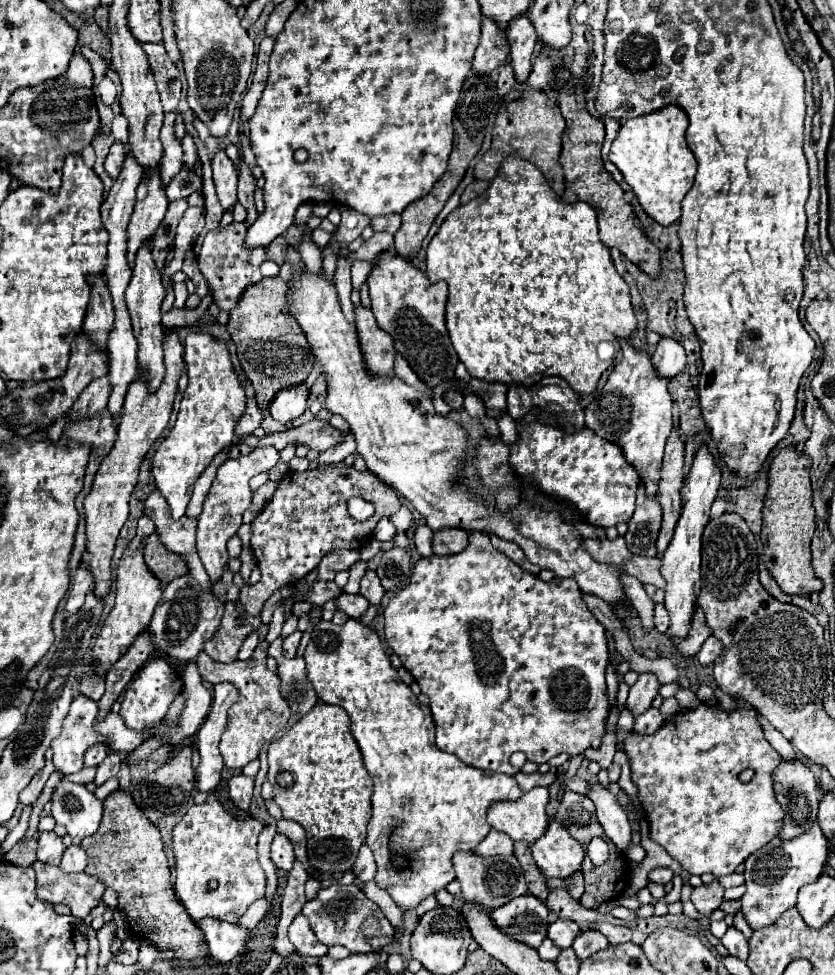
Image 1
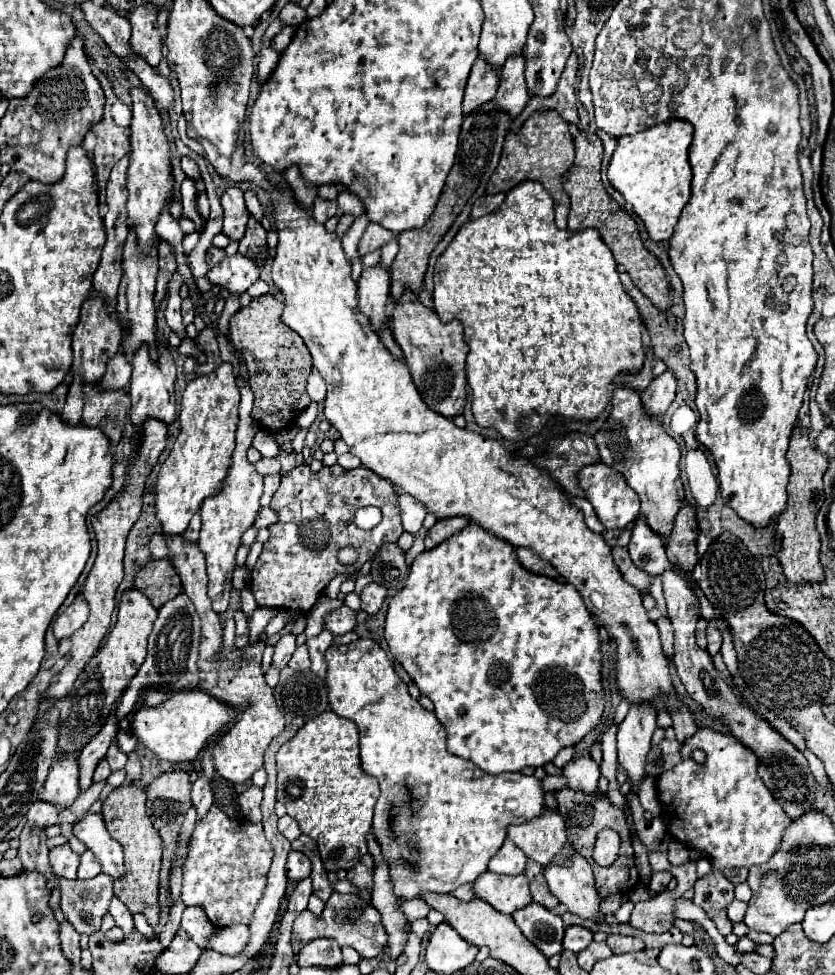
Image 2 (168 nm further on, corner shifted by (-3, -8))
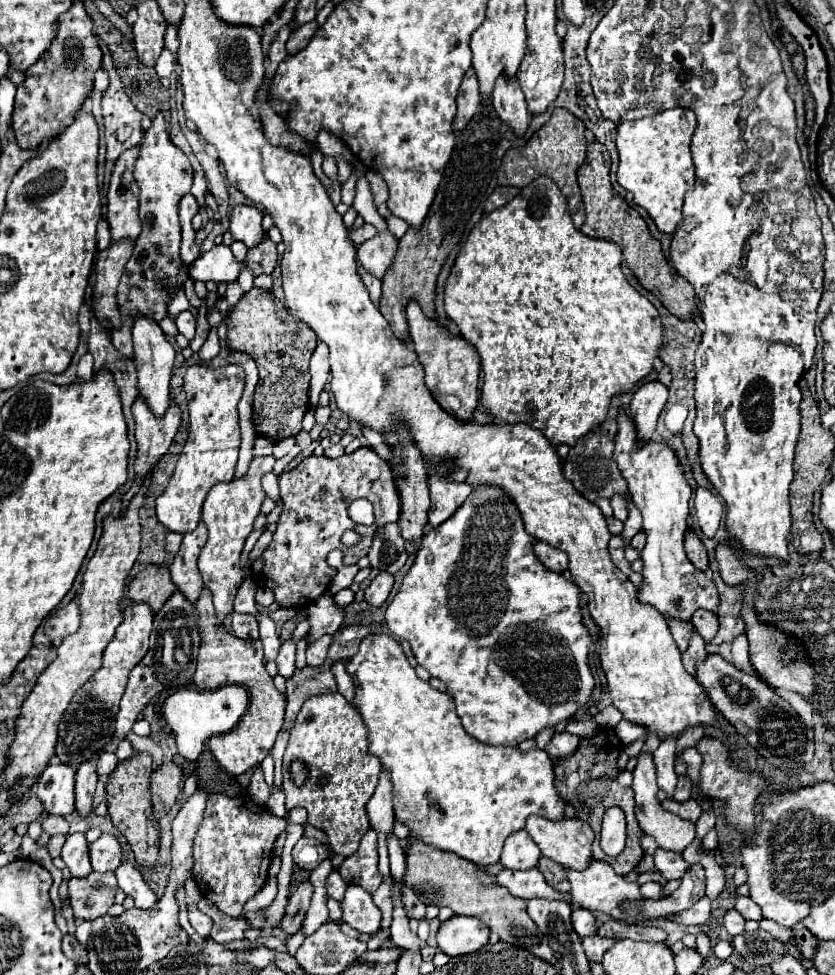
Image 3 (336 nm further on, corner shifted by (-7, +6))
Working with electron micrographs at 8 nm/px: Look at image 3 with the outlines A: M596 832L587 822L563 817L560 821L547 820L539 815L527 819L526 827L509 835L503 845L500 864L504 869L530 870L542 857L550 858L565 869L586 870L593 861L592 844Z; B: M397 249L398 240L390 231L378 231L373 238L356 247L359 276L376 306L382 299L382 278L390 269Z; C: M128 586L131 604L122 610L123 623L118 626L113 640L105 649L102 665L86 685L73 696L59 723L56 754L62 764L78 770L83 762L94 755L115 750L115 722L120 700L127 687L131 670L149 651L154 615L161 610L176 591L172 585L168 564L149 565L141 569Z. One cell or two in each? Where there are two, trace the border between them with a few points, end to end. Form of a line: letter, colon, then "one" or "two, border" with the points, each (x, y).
A: two, border (525, 829), (540, 850), (542, 856)
B: two, border (358, 260), (370, 273), (381, 279)
C: two, border (131, 603), (145, 603), (153, 615)

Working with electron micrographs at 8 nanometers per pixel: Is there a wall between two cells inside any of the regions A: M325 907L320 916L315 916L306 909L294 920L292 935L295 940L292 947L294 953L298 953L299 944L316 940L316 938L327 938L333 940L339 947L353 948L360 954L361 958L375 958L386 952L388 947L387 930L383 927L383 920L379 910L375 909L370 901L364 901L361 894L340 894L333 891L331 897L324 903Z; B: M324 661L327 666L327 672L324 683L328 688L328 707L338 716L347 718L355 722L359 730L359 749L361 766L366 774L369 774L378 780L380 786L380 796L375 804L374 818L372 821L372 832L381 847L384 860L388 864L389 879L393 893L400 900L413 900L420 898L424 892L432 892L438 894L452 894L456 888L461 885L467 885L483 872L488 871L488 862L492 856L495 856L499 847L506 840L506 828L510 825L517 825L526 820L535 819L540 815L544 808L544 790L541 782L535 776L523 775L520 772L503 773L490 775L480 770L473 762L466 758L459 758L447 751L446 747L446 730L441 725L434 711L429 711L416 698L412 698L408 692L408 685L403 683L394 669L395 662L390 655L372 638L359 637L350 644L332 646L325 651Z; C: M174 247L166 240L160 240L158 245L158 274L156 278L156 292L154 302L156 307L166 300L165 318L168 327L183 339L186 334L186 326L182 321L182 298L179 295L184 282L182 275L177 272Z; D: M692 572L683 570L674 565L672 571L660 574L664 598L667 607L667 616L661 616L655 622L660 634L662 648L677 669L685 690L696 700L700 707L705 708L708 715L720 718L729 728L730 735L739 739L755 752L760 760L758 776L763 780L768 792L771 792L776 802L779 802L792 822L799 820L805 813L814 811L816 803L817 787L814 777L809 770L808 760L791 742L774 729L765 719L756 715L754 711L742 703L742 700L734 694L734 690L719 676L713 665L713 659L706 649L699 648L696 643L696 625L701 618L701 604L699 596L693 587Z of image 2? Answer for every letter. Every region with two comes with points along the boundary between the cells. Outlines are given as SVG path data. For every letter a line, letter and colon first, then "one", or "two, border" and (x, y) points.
A: one
B: one
C: two, border (176, 270), (168, 279), (165, 299)
D: two, border (668, 617), (673, 628), (673, 652), (671, 657)

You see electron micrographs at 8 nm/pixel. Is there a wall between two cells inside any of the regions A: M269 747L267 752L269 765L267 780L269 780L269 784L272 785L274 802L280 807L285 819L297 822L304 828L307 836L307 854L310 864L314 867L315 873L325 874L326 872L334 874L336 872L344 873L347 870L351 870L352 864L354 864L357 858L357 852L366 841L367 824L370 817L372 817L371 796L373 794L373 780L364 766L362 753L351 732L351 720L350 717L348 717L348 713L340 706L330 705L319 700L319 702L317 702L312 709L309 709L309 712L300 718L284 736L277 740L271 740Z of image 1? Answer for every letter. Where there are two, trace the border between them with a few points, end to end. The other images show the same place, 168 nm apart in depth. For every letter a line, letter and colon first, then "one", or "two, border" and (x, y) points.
A: one

